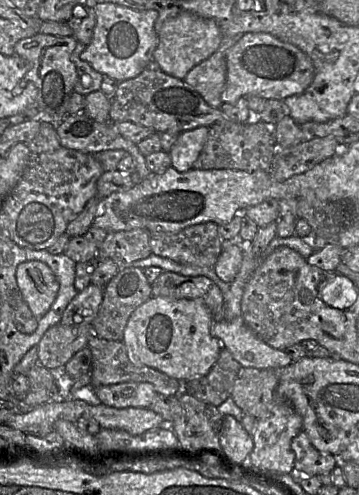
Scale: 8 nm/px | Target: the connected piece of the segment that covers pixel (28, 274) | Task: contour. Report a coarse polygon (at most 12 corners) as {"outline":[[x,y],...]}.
{"outline":[[22,262],[16,281],[33,315],[44,316],[59,291],[51,268]]}

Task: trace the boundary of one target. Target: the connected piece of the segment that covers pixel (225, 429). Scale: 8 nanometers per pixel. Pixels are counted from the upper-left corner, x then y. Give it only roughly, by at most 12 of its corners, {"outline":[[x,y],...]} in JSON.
{"outline":[[231,415],[223,417],[219,449],[245,462],[253,437]]}

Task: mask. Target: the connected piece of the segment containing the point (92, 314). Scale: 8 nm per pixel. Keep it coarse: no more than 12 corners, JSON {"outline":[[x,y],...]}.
{"outline":[[90,283],[68,304],[59,323],[92,324],[104,287]]}

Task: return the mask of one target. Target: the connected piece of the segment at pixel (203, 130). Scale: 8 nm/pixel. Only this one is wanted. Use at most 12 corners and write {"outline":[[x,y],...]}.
{"outline":[[209,127],[181,132],[171,148],[171,166],[187,172],[202,152]]}

